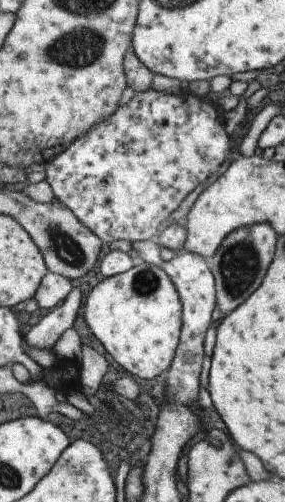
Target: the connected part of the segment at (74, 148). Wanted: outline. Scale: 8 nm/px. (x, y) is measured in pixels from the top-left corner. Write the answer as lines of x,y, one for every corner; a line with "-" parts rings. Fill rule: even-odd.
148,88
143,92
136,92
133,97
125,104
118,106
110,117
98,122
93,129
84,132
79,138
76,138
65,150
52,157
44,163
44,179
50,185
53,197
63,206
66,206
74,217
86,229
89,229
101,242
112,243
112,241
126,241
131,244
142,240
156,238
162,227
167,223
169,215
180,205
180,201
198,185
208,178
218,167
226,155
229,153
228,135
223,130
221,111
218,106
204,101
203,97
190,94
188,91
180,91
179,94
170,94
159,92

